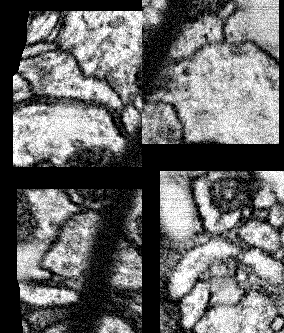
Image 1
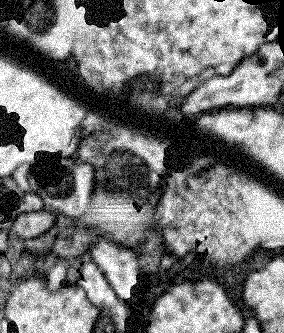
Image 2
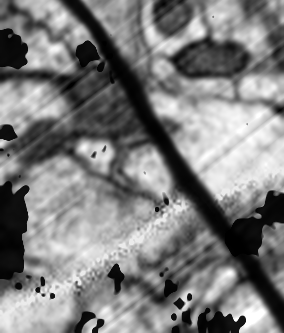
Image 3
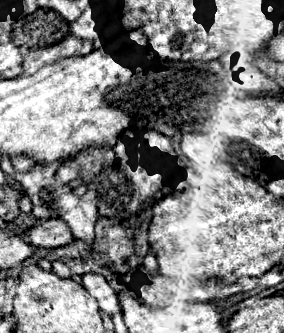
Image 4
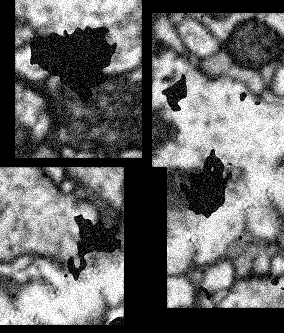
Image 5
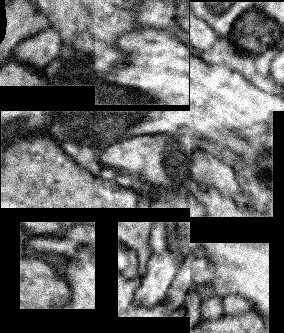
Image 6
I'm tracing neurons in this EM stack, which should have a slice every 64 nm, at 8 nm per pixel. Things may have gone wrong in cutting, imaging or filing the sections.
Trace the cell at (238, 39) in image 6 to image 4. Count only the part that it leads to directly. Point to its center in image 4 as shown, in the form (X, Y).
(43, 30)

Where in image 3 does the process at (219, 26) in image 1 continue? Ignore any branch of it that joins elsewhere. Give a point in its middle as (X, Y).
(191, 87)

